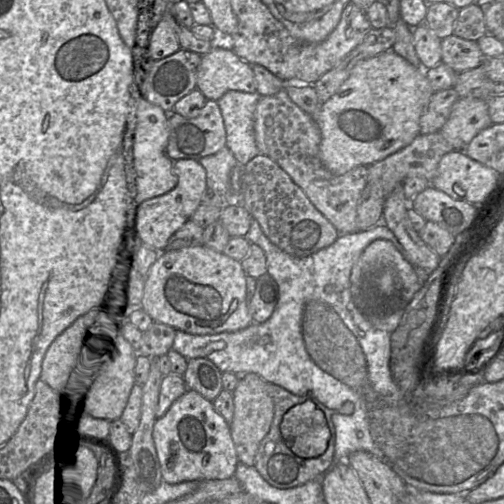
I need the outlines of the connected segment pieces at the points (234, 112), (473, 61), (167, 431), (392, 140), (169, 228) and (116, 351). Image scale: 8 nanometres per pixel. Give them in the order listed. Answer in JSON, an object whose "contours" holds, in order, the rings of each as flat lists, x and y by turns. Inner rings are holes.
{"contours":[[[231,90,217,101,224,121,226,146,241,166,260,154,254,132,254,112,260,98,257,91]],[[454,34,441,41,441,62,458,74,480,66,485,59,477,41,466,40]],[[187,390,171,405,164,416,155,421,152,437,164,482,177,484,187,481,223,480,234,476,238,457,231,437,230,426,215,411,212,402,196,391]],[[393,48,359,61,337,93,317,111,316,121,321,131,319,158,335,175,343,175,358,166,370,166,407,147,420,134,420,117,434,91,423,67,411,64]],[[195,160,174,161,173,172,178,177,177,186,170,192,150,199,136,214,132,233,138,238,142,249,148,249,158,254,166,250,171,237,189,220,202,202,202,196,207,190,206,171]],[[90,311,72,322,49,346,42,361,40,380,85,415,112,422,120,419,134,386,137,356,139,355,133,353,121,339,118,330,109,324,106,313]]]}

